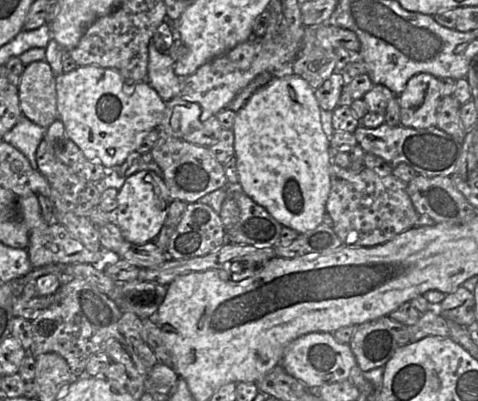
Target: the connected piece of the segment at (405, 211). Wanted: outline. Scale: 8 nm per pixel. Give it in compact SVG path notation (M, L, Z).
M330 146L330 179L331 179L331 190L329 197L326 202L326 211L330 214L331 218L333 219L333 230L341 240L342 244L347 247L372 247L384 242L389 241L390 239L394 238L396 235L400 234L401 232L416 226L416 222L418 220L419 214L415 210L410 200L410 197L407 193L407 185L402 182L400 179L395 177L393 174L389 175L380 175L379 172L365 167L359 172L355 172L350 168L342 168L335 163L334 155L338 151L332 151Z

